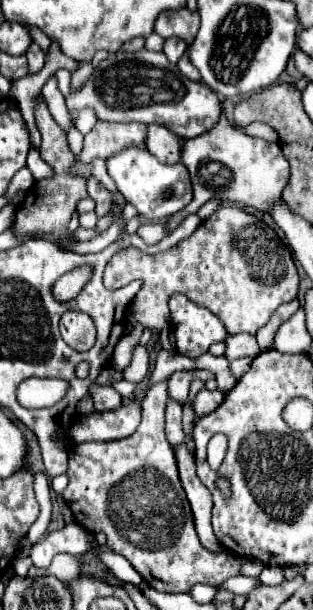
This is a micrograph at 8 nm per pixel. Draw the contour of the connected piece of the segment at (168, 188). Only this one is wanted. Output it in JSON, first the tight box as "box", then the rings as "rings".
{"box":[106,148,192,222],"rings":[[[122,148],[120,152],[106,158],[106,170],[126,202],[132,204],[138,210],[138,216],[146,218],[148,222],[164,222],[168,216],[182,210],[192,200],[188,170],[180,162],[176,166],[158,162],[146,148]]]}

